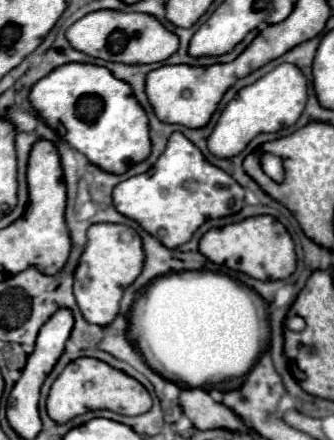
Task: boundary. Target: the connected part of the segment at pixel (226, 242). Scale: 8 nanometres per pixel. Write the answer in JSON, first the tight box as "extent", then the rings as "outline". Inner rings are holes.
{"extent":[199,216,297,280],"outline":[[[251,216],[241,222],[223,226],[223,228],[211,228],[203,234],[199,242],[201,254],[205,254],[215,264],[225,264],[227,268],[245,272],[257,280],[283,280],[291,276],[297,268],[295,258],[295,244],[285,230],[285,226],[273,218],[273,216]]]}

